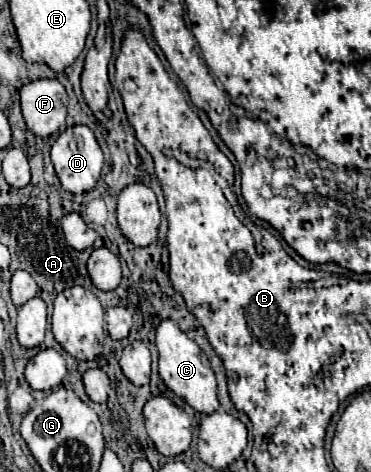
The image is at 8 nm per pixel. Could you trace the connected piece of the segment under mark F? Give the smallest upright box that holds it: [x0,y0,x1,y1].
[20,79,68,137]

